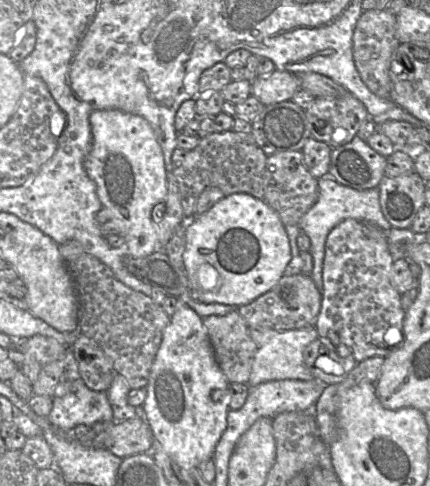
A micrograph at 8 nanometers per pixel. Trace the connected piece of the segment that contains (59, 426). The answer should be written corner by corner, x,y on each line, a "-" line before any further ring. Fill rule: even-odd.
81,378
76,379
68,394
53,399
48,421
59,432
80,424
91,427
99,422
111,422
114,412
107,392
93,391

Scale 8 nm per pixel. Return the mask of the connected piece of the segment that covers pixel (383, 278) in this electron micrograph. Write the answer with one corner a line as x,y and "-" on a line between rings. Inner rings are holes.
345,219
328,234
325,244
321,293
321,309
316,323
320,337
328,339
328,330
338,334
339,345
351,349
351,355
357,362
374,356
387,357
395,352
404,341
403,324
406,311
401,305
401,294
390,282
390,271
394,259
390,253
386,233
377,226
355,219

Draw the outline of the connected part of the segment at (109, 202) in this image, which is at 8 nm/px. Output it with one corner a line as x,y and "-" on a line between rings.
119,109
95,110
89,121
92,145
84,168
96,184
101,206
108,209
121,226
126,255
141,258
158,252
156,223
166,209
168,185
164,154
154,130
143,117

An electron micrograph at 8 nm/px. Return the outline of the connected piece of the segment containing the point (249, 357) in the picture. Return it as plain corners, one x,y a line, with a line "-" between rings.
237,310
203,318
216,360
230,383
248,384
256,344

